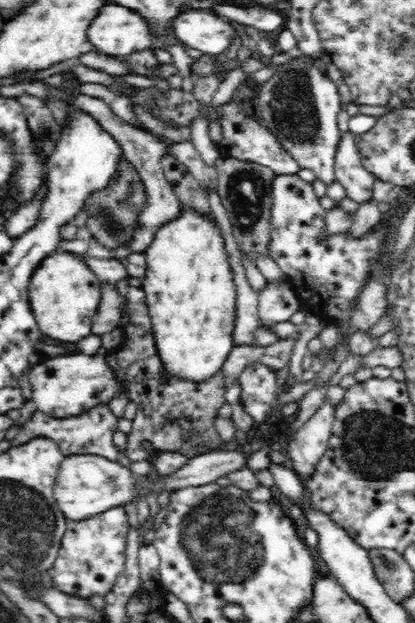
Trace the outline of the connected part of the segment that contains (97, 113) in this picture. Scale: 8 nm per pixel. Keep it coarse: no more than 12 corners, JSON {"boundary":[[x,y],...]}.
{"boundary":[[80,94],[89,113],[139,173],[146,201],[134,224],[159,228],[184,206],[165,178],[169,144]]}

